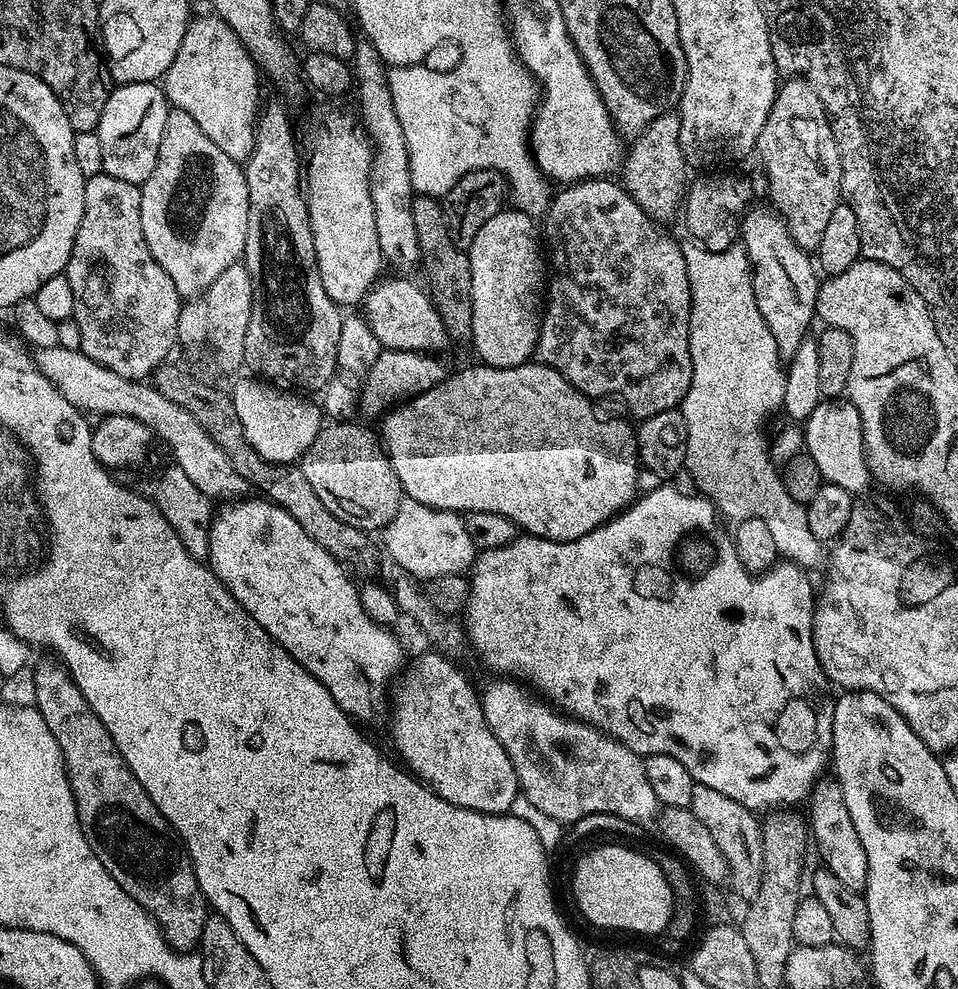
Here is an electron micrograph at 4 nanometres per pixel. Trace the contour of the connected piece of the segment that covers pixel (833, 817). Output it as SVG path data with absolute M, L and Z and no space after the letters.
M834 778L817 780L806 807L806 816L810 821L810 836L814 841L814 848L820 851L820 856L824 859L821 860L823 867L828 868L830 874L835 874L842 881L842 886L850 886L850 890L863 893L868 877L866 850L862 850L862 838L858 838L858 830L854 830L850 810L846 810L846 798L842 798L840 783Z

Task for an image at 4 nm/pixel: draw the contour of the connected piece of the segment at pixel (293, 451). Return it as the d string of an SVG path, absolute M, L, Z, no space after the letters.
M260 378L240 380L230 389L232 405L242 422L242 430L250 446L263 458L275 464L291 464L299 461L304 451L314 442L322 427L321 405L307 400L307 395L285 390Z

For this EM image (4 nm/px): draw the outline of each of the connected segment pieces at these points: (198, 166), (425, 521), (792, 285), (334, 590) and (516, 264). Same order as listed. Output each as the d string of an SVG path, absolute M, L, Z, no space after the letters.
M177 108L169 111L158 162L154 162L154 174L140 188L140 201L146 246L181 298L199 296L226 266L243 257L250 214L243 167L226 158L190 114Z
M401 500L394 518L382 529L387 559L398 562L417 581L427 582L442 574L464 574L471 569L477 555L476 543L468 533L465 517L459 512L431 508L417 500Z
M749 207L739 221L739 239L742 241L748 260L752 264L752 285L754 286L754 302L758 302L758 311L766 318L766 326L770 326L770 334L774 334L774 342L778 342L781 357L791 358L794 350L809 335L808 327L816 316L816 293L818 291L817 269L809 253L794 242L790 230L784 225L780 213L771 207Z
M236 498L231 502L224 504L215 509L212 525L208 533L210 534L210 546L208 547L207 563L210 565L212 573L226 586L226 590L230 590L230 594L244 609L246 614L250 614L250 618L254 618L254 622L258 622L258 626L262 626L262 630L266 630L270 634L270 638L274 642L278 642L283 648L289 652L306 670L310 670L310 674L314 674L314 678L318 678L318 682L322 682L322 686L326 686L326 690L330 690L330 696L334 698L334 702L338 702L338 706L353 721L368 720L375 714L376 708L380 708L384 704L384 691L401 675L402 667L400 663L404 660L404 652L400 649L400 640L395 635L395 631L389 630L382 624L375 624L370 618L370 614L366 614L364 604L360 600L360 588L352 585L352 580L347 576L345 565L325 550L322 546L318 546L318 542L314 538L310 538L310 534L306 534L306 530L302 530L302 526L298 526L298 522L294 519L285 508L272 503L267 498L256 498L260 500L248 500L249 498Z
M501 209L479 228L467 251L474 309L470 342L477 357L492 368L513 368L527 363L540 337L548 266L534 224L527 212Z

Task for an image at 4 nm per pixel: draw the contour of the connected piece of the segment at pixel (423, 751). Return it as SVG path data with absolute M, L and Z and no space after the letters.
M428 652L421 660L414 661L412 669L409 672L407 669L395 685L397 688L396 701L392 704L392 744L396 747L397 754L401 756L399 759L406 765L407 771L417 780L427 784L446 802L475 812L485 812L491 816L511 813L512 803L515 802L516 796L518 800L521 795L514 766L502 742L494 738L486 722L477 689L475 692L471 682L446 657L439 656L444 654L436 652Z

